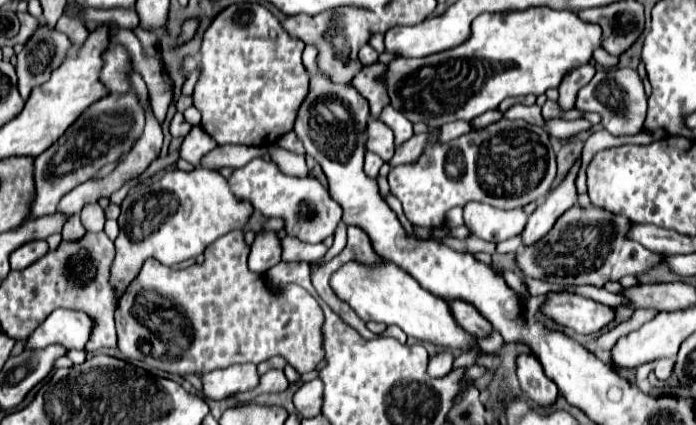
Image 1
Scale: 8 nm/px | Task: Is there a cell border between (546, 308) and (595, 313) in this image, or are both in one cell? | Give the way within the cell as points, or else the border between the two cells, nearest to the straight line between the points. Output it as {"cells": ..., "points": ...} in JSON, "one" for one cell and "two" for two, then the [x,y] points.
{"cells":"one","points":[[571,313]]}

